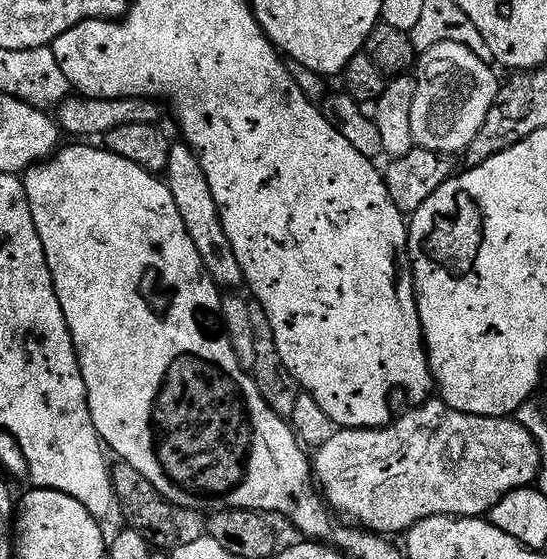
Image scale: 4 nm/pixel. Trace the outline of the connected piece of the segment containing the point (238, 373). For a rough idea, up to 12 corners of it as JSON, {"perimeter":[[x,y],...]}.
{"perimeter":[[22,174],[100,441],[165,500],[336,518],[166,180]]}

